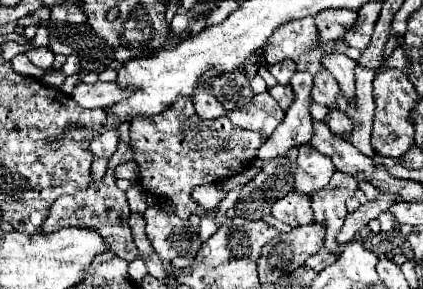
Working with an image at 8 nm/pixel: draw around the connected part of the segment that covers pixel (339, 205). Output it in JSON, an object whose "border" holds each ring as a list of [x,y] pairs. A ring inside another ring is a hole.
{"border":[[[334,172],[330,184],[310,196],[310,206],[314,212],[314,222],[326,228],[324,248],[338,256],[342,244],[336,242],[336,234],[342,230],[346,218],[346,200],[354,198],[358,192],[358,180],[344,172]]]}

